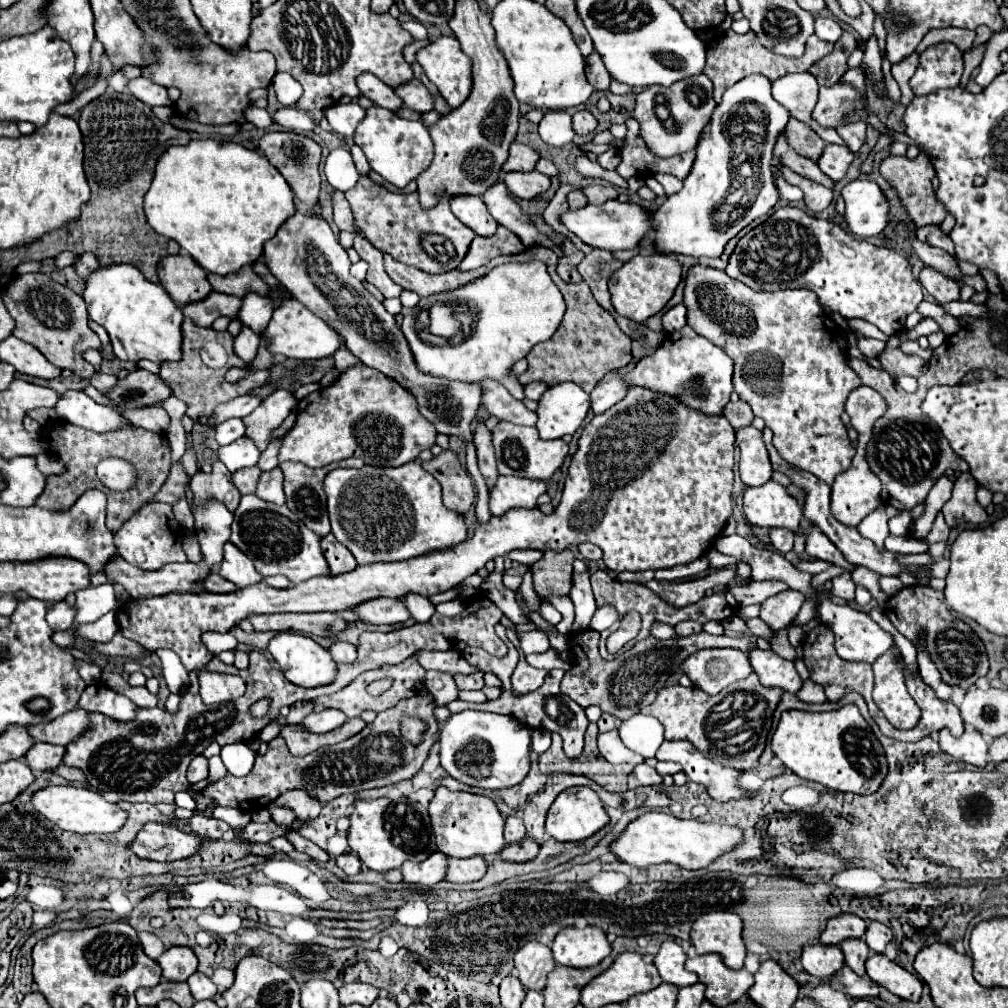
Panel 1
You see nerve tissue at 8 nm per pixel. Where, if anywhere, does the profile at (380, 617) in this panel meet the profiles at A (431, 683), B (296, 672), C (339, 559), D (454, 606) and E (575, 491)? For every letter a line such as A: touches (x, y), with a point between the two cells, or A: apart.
A: apart
B: apart
C: apart
D: apart
E: touches (375, 598)

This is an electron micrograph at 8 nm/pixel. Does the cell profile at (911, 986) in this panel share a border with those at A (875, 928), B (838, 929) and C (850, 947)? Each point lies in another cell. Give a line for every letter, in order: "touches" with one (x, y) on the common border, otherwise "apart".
A: touches (878, 953)
B: apart
C: touches (865, 963)

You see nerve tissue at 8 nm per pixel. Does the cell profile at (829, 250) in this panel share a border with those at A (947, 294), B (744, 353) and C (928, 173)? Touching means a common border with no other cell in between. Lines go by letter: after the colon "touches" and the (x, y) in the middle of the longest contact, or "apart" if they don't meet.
A: touches (920, 283)
B: touches (783, 289)
C: apart

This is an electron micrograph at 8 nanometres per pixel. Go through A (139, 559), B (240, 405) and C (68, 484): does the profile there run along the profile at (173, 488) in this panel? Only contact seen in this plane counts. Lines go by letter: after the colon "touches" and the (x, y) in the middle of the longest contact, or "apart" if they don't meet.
A: touches (163, 501)
B: apart
C: touches (164, 482)

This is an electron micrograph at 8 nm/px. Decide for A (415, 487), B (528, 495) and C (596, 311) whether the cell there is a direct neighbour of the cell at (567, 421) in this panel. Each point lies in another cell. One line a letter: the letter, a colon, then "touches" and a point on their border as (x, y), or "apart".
A: apart
B: apart
C: touches (574, 383)

